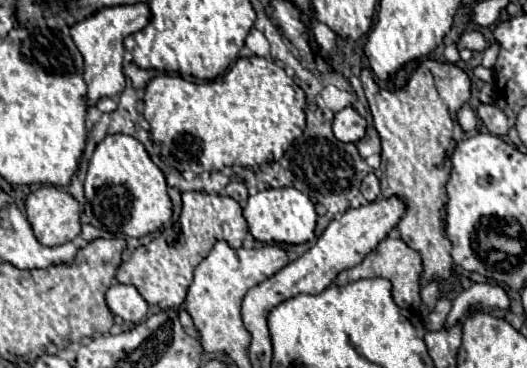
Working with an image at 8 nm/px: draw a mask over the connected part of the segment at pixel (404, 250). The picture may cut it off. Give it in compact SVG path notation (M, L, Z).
M383 239L377 249L373 249L365 259L363 263L351 267L351 269L345 269L339 273L337 277L337 285L347 285L347 283L353 283L357 279L363 279L363 277L385 277L393 283L393 299L399 307L403 309L417 309L421 305L421 295L419 295L419 289L421 289L421 283L419 283L419 277L423 273L423 265L421 265L421 255L411 249L403 239Z

